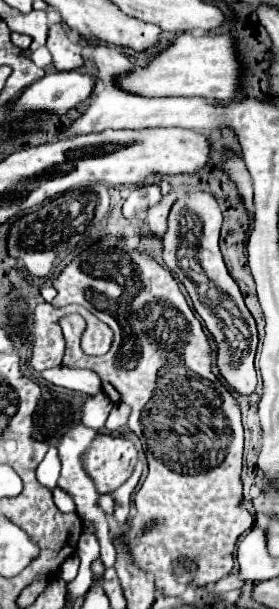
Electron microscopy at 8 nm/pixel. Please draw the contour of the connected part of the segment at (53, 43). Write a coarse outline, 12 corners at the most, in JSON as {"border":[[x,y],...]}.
{"border":[[60,23],[50,25],[46,47],[58,71],[84,65],[82,47]]}

